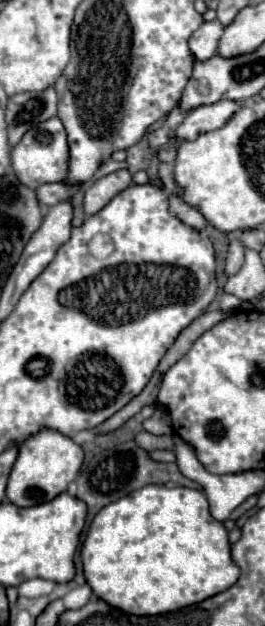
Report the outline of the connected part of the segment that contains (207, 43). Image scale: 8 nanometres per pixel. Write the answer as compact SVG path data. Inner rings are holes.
M209 20L205 22L189 40L191 52L195 54L197 60L207 60L217 52L217 44L219 38L223 34L223 24L217 20Z

